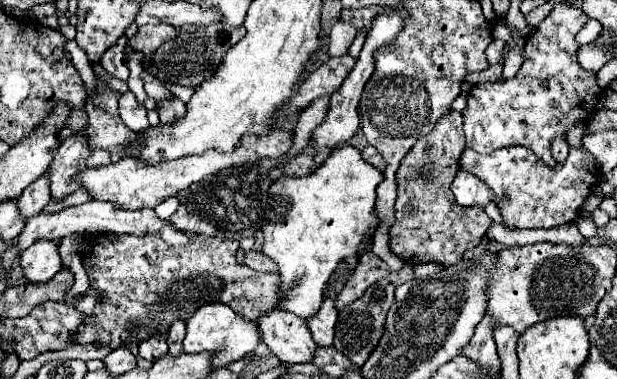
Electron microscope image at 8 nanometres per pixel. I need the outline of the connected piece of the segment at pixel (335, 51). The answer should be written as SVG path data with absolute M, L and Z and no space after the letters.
M338 19L334 25L332 25L332 33L330 33L330 43L328 43L328 53L332 57L340 57L344 53L348 53L348 47L352 45L354 37L356 37L356 27L348 21L342 21Z

